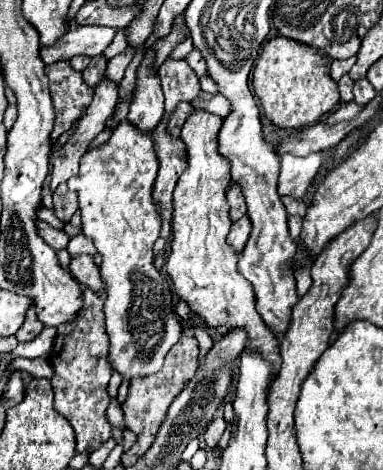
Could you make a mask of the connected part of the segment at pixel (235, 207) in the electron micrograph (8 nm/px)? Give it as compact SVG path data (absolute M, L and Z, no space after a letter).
M233 182L229 192L227 192L227 202L231 206L231 218L233 220L239 220L241 216L247 214L247 202L245 202L245 196L243 196L243 190L241 190L241 184Z

